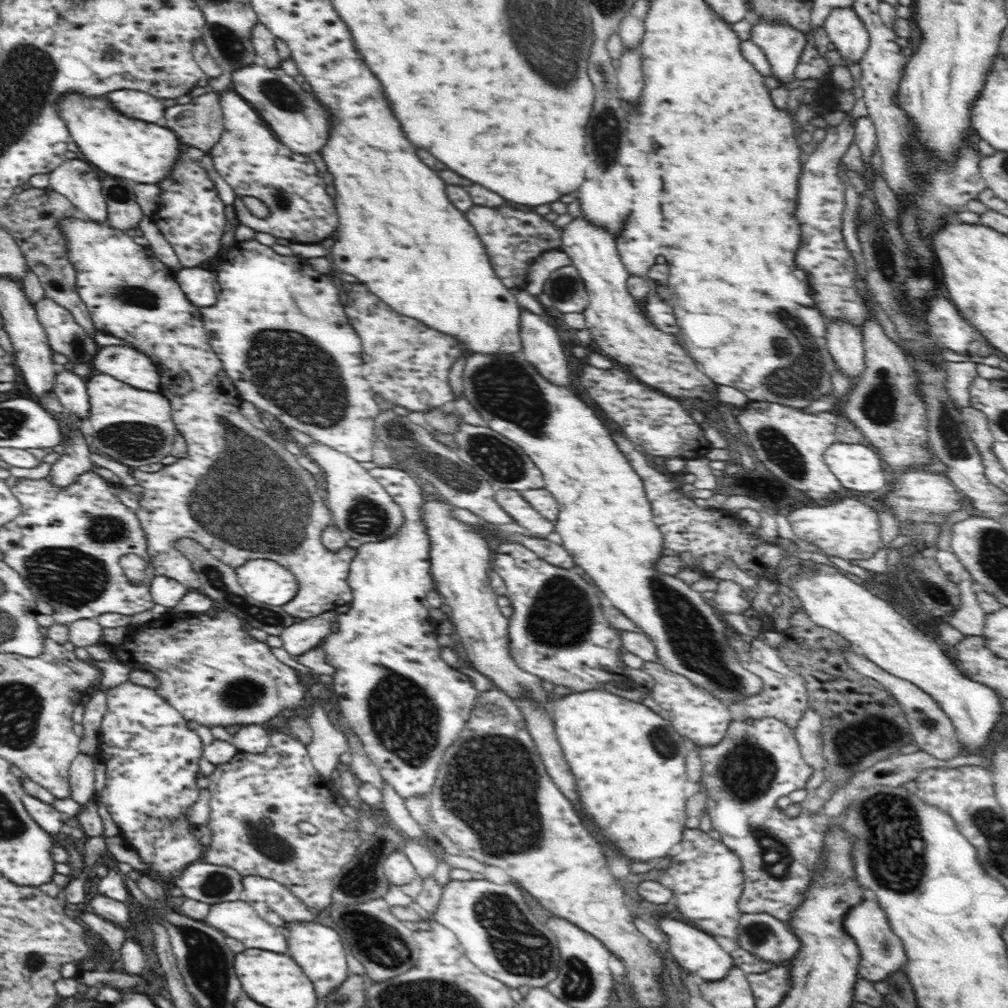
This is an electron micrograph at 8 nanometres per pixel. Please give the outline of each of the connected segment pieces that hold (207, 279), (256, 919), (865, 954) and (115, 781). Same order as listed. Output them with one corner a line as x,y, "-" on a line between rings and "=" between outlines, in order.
207,267
182,268
174,277
191,304
200,309
214,306
217,301
217,285
=
243,900
220,902
212,905
204,921
207,925
222,932
226,937
240,940
246,949
269,950
278,954
285,954
288,950
284,928
274,926
260,918
256,910
=
862,902
860,906
854,906
844,918
844,930
856,940
856,945
860,953
858,962
858,976
872,982
884,981
884,978
894,974
896,970
903,970
906,966
907,958
903,941
894,934
890,928
886,912
880,907
878,902
=
126,681
116,688
110,688
110,690
105,691
107,696
107,711
104,714
100,726
100,762
104,763
106,766
105,775
106,779
104,782
104,789
95,794
96,802
102,804
107,808
107,811
111,814
117,827
119,828
119,834
126,841
127,846
130,849
135,850
138,853
138,857
142,861
148,863
149,870
153,870
160,876
160,879
168,881
171,876
174,876
176,872
184,872
189,864
195,863
198,860
202,860
203,854
205,853
206,846
200,844
200,841
194,836
194,830
196,830
196,824
190,823
188,817
186,817
186,810
190,808
198,800
198,794
200,794
200,789
196,787
196,774
200,770
198,762
200,758
203,757
203,744
200,741
200,737
196,731
190,729
180,713
170,706
169,702
166,702
161,696
158,696
157,690
150,687
144,687
132,683
131,681

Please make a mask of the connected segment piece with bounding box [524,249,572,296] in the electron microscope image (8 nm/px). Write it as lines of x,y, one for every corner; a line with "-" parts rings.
554,249
539,254
529,266
524,289
534,296
543,293
544,283
551,272
570,265
572,265
571,258
562,250

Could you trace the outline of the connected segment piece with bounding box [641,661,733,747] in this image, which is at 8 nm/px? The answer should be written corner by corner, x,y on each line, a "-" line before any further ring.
644,661
641,670
654,678
650,696
658,708
669,718
674,731
689,738
698,747
718,745
725,737
729,722
733,719
728,705
714,698
709,692
694,686
687,678
663,668
659,661

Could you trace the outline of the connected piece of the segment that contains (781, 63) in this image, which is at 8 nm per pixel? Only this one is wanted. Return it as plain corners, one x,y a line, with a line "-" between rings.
758,20
752,24
750,39
764,51
773,76
782,84
796,80
794,70
807,44
804,32
792,28
783,20

